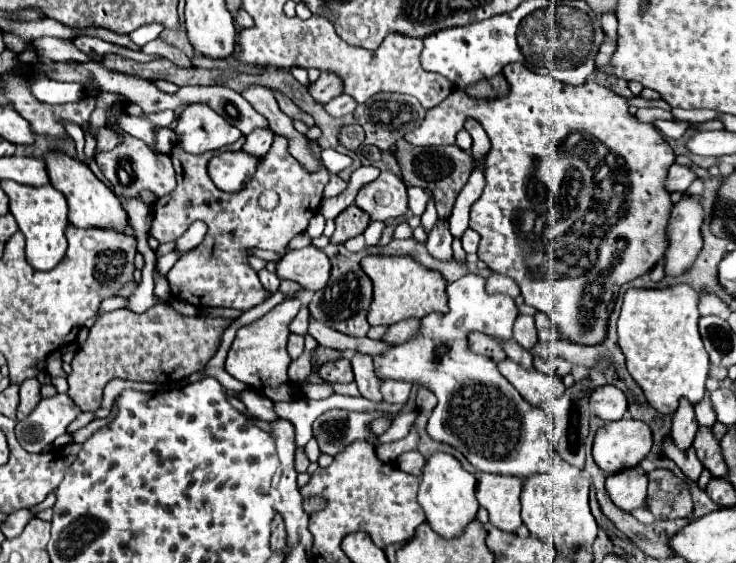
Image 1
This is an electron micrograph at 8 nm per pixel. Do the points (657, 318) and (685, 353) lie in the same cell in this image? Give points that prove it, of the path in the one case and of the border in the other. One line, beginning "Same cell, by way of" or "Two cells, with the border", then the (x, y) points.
Same cell, by way of (666, 337)

